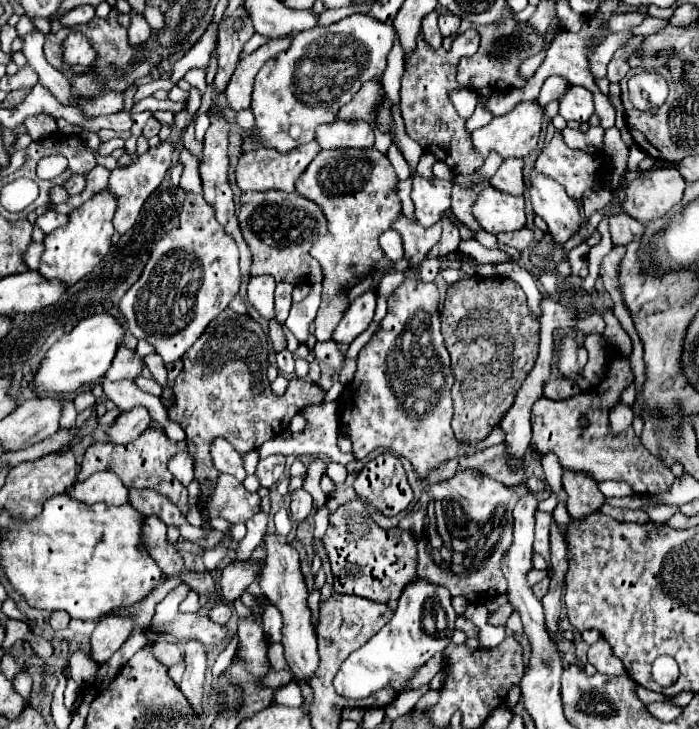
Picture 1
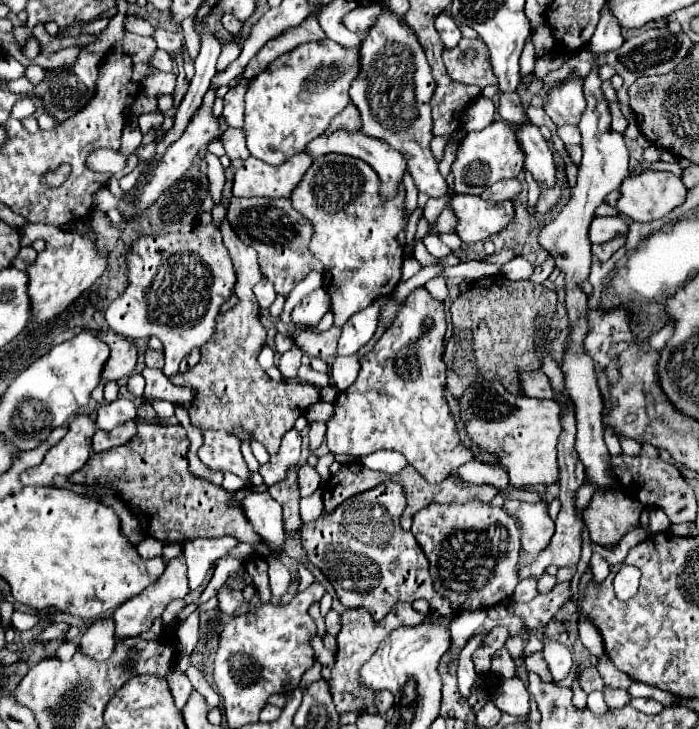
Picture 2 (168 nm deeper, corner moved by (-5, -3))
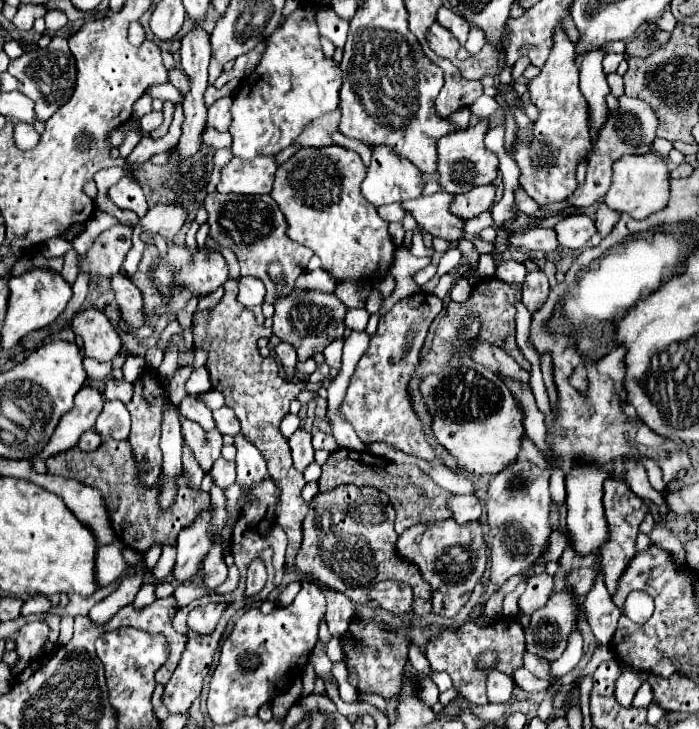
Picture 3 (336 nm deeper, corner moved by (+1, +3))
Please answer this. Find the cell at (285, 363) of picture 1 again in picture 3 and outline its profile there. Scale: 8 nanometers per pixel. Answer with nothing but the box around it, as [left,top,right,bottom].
[274,342,298,368]

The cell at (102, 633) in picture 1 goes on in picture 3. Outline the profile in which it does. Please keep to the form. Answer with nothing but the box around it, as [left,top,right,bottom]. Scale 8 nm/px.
[172,510,210,584]

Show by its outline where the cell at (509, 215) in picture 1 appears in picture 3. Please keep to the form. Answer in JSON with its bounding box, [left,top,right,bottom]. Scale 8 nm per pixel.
[402,190,466,242]

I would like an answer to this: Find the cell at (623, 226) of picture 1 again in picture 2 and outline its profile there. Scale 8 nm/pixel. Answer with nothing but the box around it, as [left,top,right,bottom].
[588,216,626,244]

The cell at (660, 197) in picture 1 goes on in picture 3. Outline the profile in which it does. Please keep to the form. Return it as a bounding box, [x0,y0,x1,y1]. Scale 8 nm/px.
[604,152,670,220]

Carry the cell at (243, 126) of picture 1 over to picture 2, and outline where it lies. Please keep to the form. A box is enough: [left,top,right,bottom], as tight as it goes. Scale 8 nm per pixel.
[222,128,250,160]

